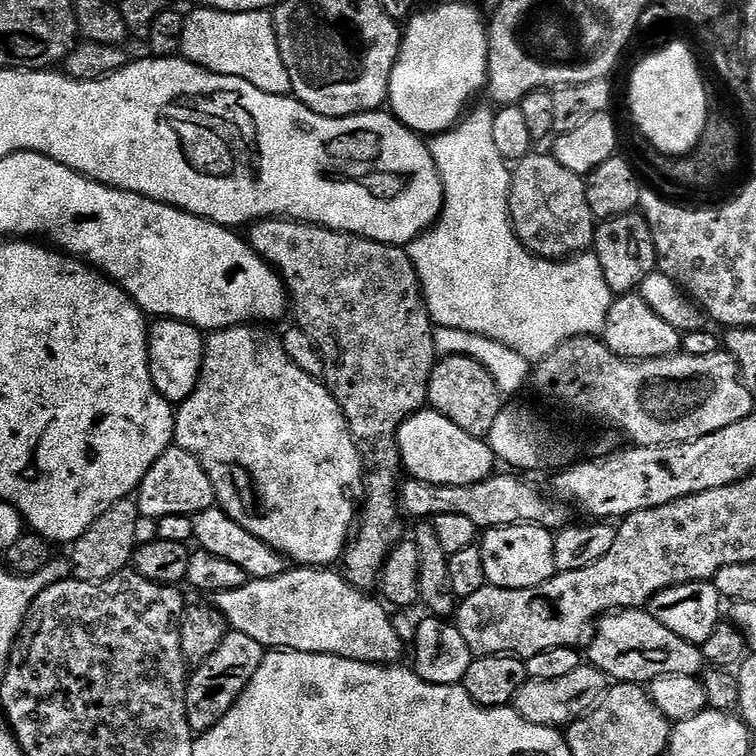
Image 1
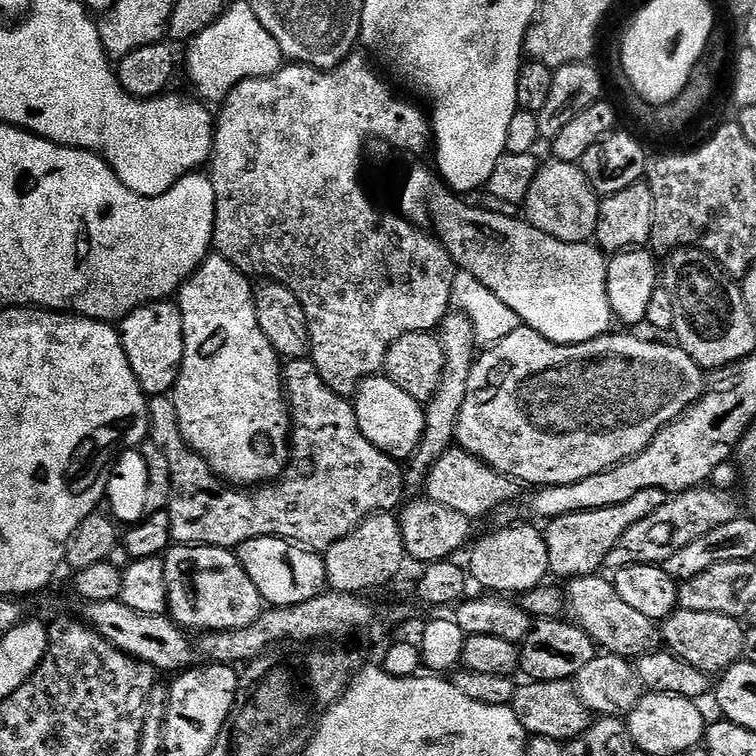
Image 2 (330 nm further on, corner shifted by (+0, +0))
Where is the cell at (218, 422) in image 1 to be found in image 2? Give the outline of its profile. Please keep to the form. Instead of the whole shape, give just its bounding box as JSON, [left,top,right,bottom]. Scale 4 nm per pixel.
[170,254,290,486]

